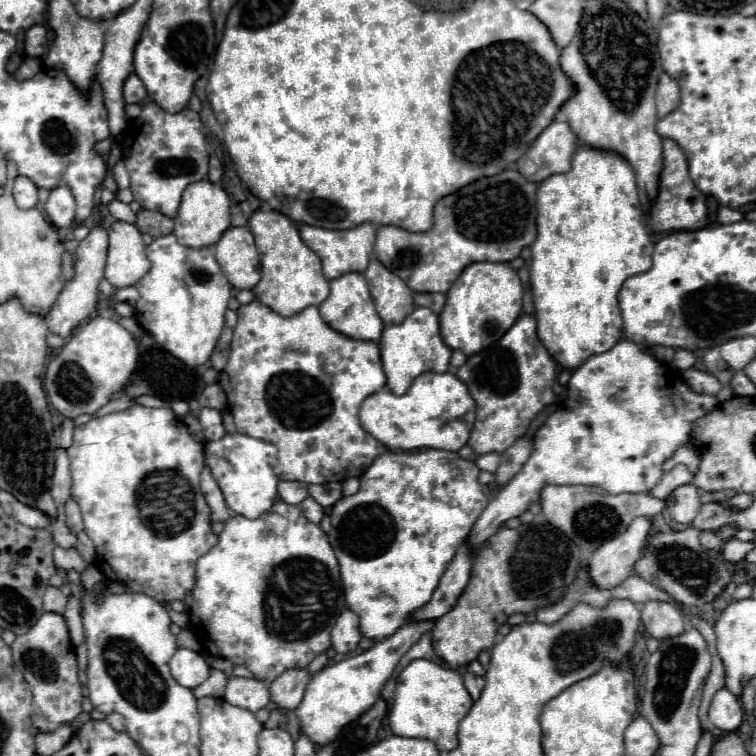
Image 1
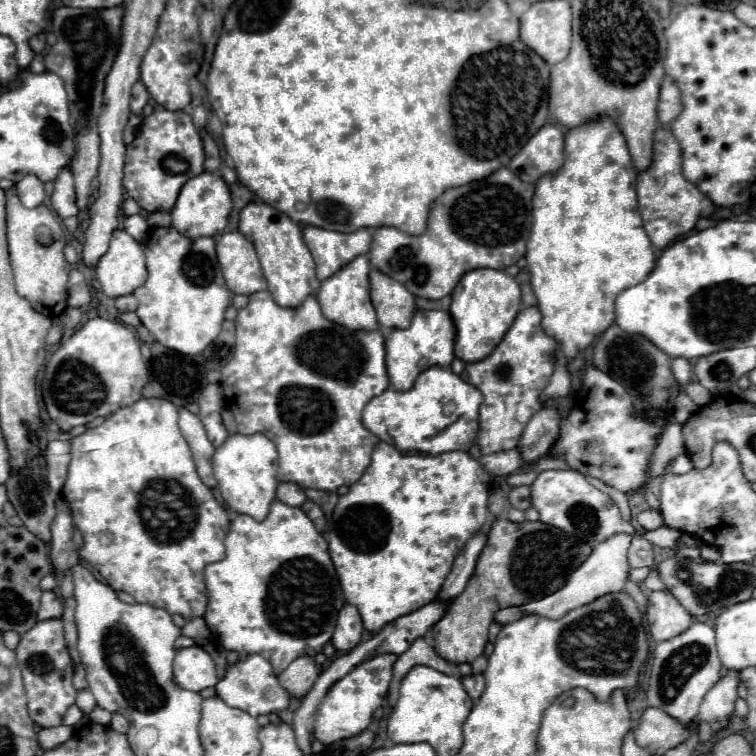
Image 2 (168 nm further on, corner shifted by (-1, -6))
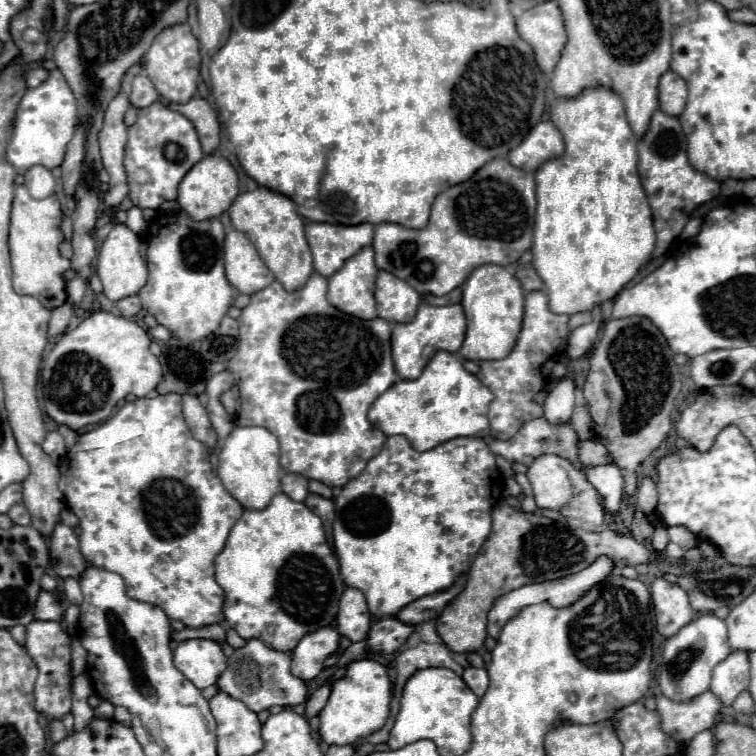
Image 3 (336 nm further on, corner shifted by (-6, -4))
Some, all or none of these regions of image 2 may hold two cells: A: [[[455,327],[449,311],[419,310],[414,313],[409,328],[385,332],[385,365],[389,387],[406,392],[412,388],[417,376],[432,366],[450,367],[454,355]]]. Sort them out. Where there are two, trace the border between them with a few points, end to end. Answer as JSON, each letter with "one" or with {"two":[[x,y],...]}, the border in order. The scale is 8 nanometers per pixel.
{"A":"one"}

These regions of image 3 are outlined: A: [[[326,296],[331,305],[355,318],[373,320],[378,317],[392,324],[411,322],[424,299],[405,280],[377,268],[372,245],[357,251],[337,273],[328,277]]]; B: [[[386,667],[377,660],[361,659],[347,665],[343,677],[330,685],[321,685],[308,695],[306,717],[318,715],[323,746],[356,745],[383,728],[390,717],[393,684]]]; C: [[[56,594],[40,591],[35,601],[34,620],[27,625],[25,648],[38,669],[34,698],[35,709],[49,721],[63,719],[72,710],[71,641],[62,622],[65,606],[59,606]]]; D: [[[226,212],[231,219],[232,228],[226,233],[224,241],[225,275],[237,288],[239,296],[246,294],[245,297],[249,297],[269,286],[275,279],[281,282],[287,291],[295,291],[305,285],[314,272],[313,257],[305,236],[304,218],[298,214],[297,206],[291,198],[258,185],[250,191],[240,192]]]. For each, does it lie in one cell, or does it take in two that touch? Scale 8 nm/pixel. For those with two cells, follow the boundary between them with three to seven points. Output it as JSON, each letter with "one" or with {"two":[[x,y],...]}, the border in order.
{"A":{"two":[[378,269],[373,289],[377,316]]},"B":{"two":[[331,684],[328,697],[318,715]]},"C":{"two":[[34,619],[59,620],[61,622]]},"D":{"two":[[231,228],[240,231],[251,242],[275,278]]}}

